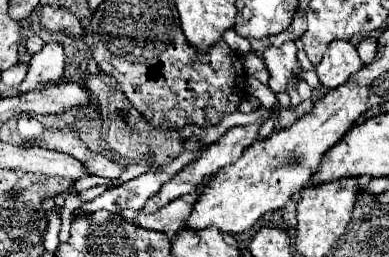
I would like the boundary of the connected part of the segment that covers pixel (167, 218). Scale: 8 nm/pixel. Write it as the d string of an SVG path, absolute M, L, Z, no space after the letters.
M196 191L196 195L188 195L188 199L176 199L152 215L144 215L144 211L140 211L136 219L132 219L132 223L142 229L162 231L172 237L184 227L184 219L188 217L188 211L192 211L192 203L196 201L198 193L200 191Z

